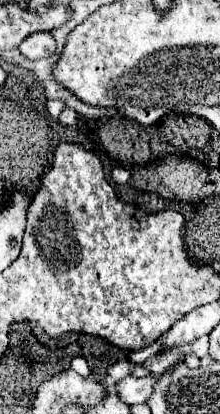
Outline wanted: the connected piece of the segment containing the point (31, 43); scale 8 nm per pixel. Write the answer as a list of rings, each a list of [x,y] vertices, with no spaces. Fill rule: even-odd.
[[[51,32],[47,34],[31,34],[31,38],[25,38],[19,46],[21,54],[27,56],[29,60],[39,60],[39,58],[47,58],[55,52],[57,44],[55,38],[51,36]]]

